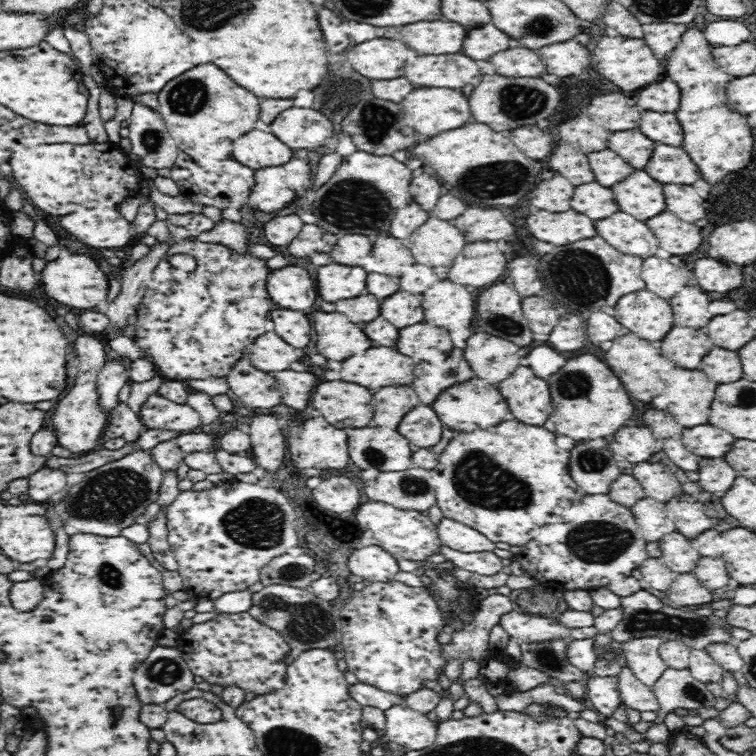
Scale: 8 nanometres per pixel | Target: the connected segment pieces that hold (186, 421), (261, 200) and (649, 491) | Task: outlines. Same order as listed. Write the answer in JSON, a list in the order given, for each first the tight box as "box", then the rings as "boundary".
[{"box":[139,393,203,433],"boundary":[[[157,393],[151,394],[139,410],[140,420],[151,431],[190,433],[203,428],[199,412],[185,404],[177,404]]]},{"box":[248,149,312,213],"boundary":[[[297,149],[292,154],[292,160],[278,167],[268,167],[255,171],[255,185],[249,194],[248,205],[252,210],[264,213],[275,213],[277,211],[288,211],[288,204],[304,194],[308,186],[312,186],[312,172],[308,162],[308,150]]]},{"box":[632,462,682,503],"boundary":[[[661,462],[636,463],[632,475],[642,485],[645,496],[660,503],[667,503],[672,497],[682,494],[680,481]]]}]

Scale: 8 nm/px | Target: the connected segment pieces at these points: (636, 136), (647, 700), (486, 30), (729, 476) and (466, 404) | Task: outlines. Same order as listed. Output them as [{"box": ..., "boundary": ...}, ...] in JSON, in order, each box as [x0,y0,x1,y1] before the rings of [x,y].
[{"box":[607,129,654,168],"boundary":[[[628,129],[628,132],[614,132],[610,134],[607,146],[634,168],[644,168],[648,158],[654,152],[654,142],[638,132],[639,129]]]},{"box":[618,664,660,712],"boundary":[[[622,664],[618,678],[618,689],[620,689],[620,699],[624,707],[634,708],[640,712],[659,712],[660,703],[654,695],[653,688],[642,684],[632,669]]]},{"box":[464,24,518,60],"boundary":[[[486,24],[484,28],[474,28],[468,32],[468,40],[464,40],[464,54],[474,60],[488,60],[500,50],[518,46],[510,36],[502,34],[496,26]]]},{"box":[698,457,737,494],"boundary":[[[723,457],[698,458],[698,484],[708,494],[723,494],[732,486],[737,472]]]},{"box":[431,376,514,434],"boundary":[[[477,376],[440,392],[436,396],[436,400],[432,402],[431,407],[443,422],[443,427],[452,428],[455,434],[496,426],[504,420],[514,420],[506,400],[500,396],[500,392],[492,384],[488,384],[486,380],[482,380]]]}]

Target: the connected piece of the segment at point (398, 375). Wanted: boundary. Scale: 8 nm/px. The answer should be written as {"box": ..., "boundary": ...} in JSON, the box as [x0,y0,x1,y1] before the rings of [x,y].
{"box":[340,348,414,388],"boundary":[[[368,348],[364,354],[356,354],[344,360],[340,374],[346,382],[356,382],[366,388],[402,386],[412,382],[414,362],[408,356],[398,354],[392,348]]]}

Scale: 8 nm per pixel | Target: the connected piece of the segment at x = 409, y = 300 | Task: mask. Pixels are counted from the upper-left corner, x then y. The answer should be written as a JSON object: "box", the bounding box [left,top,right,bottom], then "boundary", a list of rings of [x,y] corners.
{"box":[382,292,424,328],"boundary":[[[396,292],[382,302],[382,316],[398,328],[418,324],[424,320],[424,310],[420,306],[422,296],[410,292]]]}

